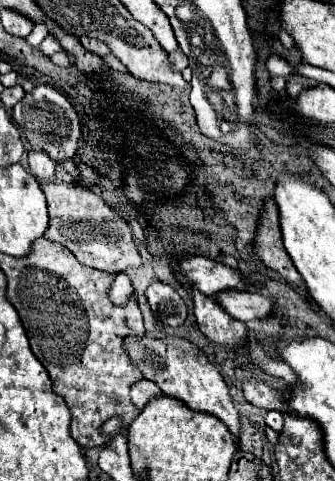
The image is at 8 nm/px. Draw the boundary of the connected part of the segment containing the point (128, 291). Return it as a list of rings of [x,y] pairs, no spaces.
[[[118,273],[110,285],[110,291],[108,291],[110,301],[114,305],[122,305],[122,303],[128,303],[128,299],[134,295],[136,295],[136,289],[134,289],[130,277],[126,273]]]

